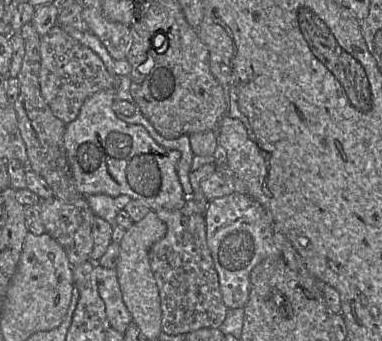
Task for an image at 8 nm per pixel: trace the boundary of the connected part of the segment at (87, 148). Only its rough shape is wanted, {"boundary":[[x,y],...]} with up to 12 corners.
{"boundary":[[114,89],[66,125],[83,195],[128,195],[151,210],[187,198],[181,153],[119,119]]}

